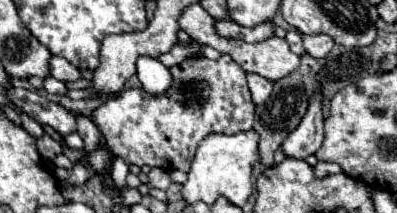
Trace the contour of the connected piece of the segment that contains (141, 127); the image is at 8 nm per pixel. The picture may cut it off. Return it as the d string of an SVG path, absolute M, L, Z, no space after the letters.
M222 55L218 61L212 59L186 59L176 67L170 67L172 73L172 87L162 95L152 95L140 89L126 89L116 97L110 97L100 109L92 113L94 123L102 131L106 145L116 157L126 159L130 165L148 165L148 167L162 167L166 171L180 169L188 171L192 157L210 133L240 133L252 129L254 121L254 101L250 97L250 89L246 85L246 71L228 55Z

